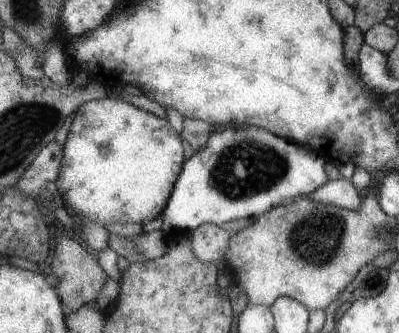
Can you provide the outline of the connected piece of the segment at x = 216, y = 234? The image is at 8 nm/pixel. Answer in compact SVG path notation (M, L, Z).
M204 223L191 232L194 254L205 263L216 263L228 250L229 232L222 230L220 225Z

